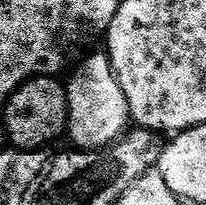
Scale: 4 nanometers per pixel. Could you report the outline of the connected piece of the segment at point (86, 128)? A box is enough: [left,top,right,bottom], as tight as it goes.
[67,53,131,150]

